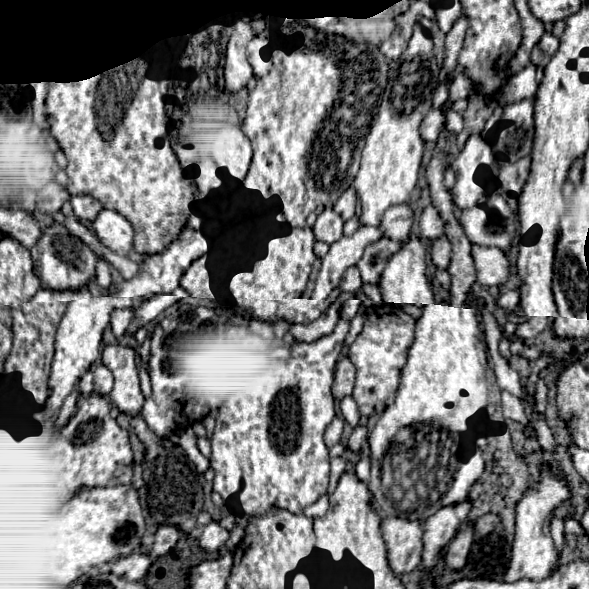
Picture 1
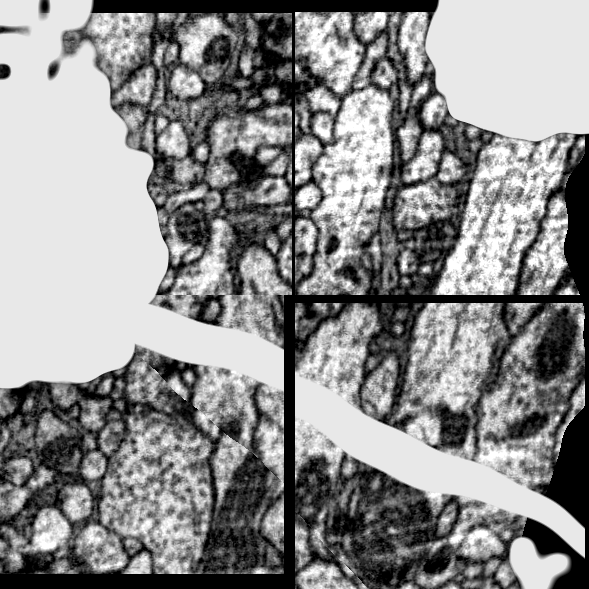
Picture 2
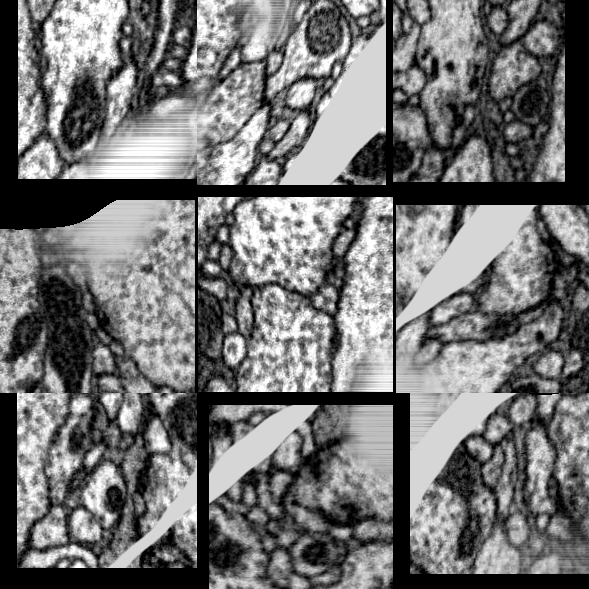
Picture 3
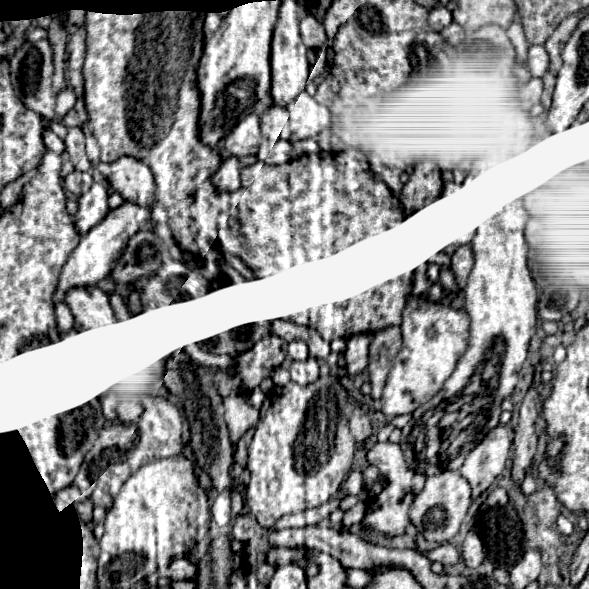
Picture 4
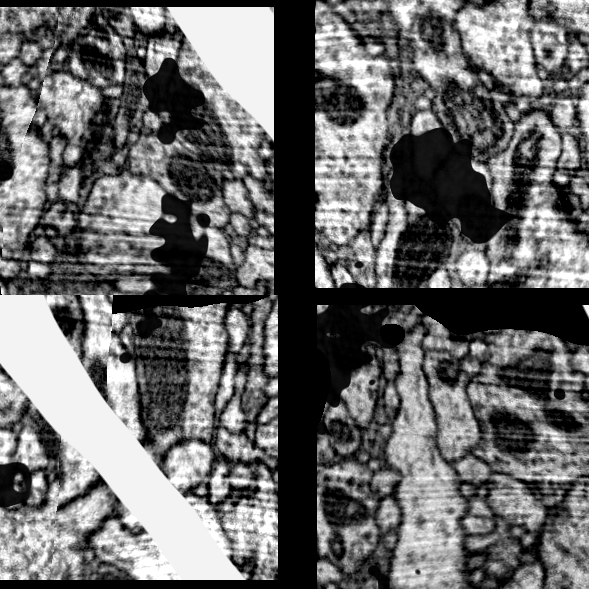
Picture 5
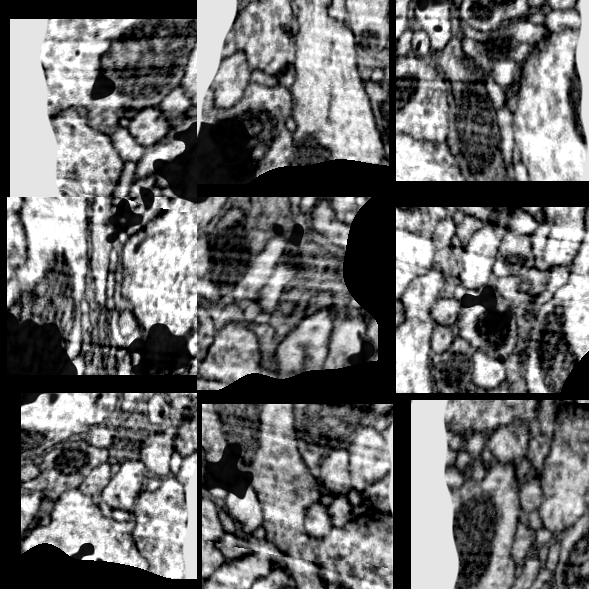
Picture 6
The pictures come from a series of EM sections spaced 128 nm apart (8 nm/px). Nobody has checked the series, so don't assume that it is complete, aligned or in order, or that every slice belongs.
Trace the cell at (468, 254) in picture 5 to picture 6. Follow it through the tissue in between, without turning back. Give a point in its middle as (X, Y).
(198, 286)

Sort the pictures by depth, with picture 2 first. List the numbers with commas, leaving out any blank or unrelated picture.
2, 3, 1, 6, 4, 5

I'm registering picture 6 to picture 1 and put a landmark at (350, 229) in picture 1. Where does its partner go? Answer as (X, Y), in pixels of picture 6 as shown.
(167, 131)

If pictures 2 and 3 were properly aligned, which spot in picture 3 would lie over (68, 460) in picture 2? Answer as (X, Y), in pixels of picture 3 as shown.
(207, 352)

